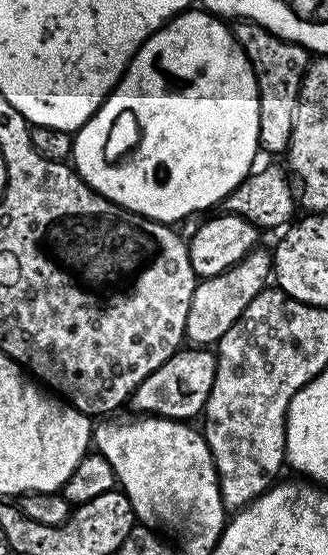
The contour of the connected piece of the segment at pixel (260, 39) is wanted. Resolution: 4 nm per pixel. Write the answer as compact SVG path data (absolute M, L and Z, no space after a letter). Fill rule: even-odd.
M238 19L233 22L232 32L234 40L246 52L246 58L250 60L250 65L254 69L254 77L258 81L258 102L260 103L259 146L265 152L267 149L270 153L285 154L286 147L290 144L290 136L294 126L294 112L298 106L298 90L302 84L302 73L298 70L303 68L304 61L294 57L296 49L293 44L275 43L271 34L267 33L260 25L253 24L245 19ZM286 61L290 61L292 68L299 68L296 73L286 73L290 69L290 65Z

